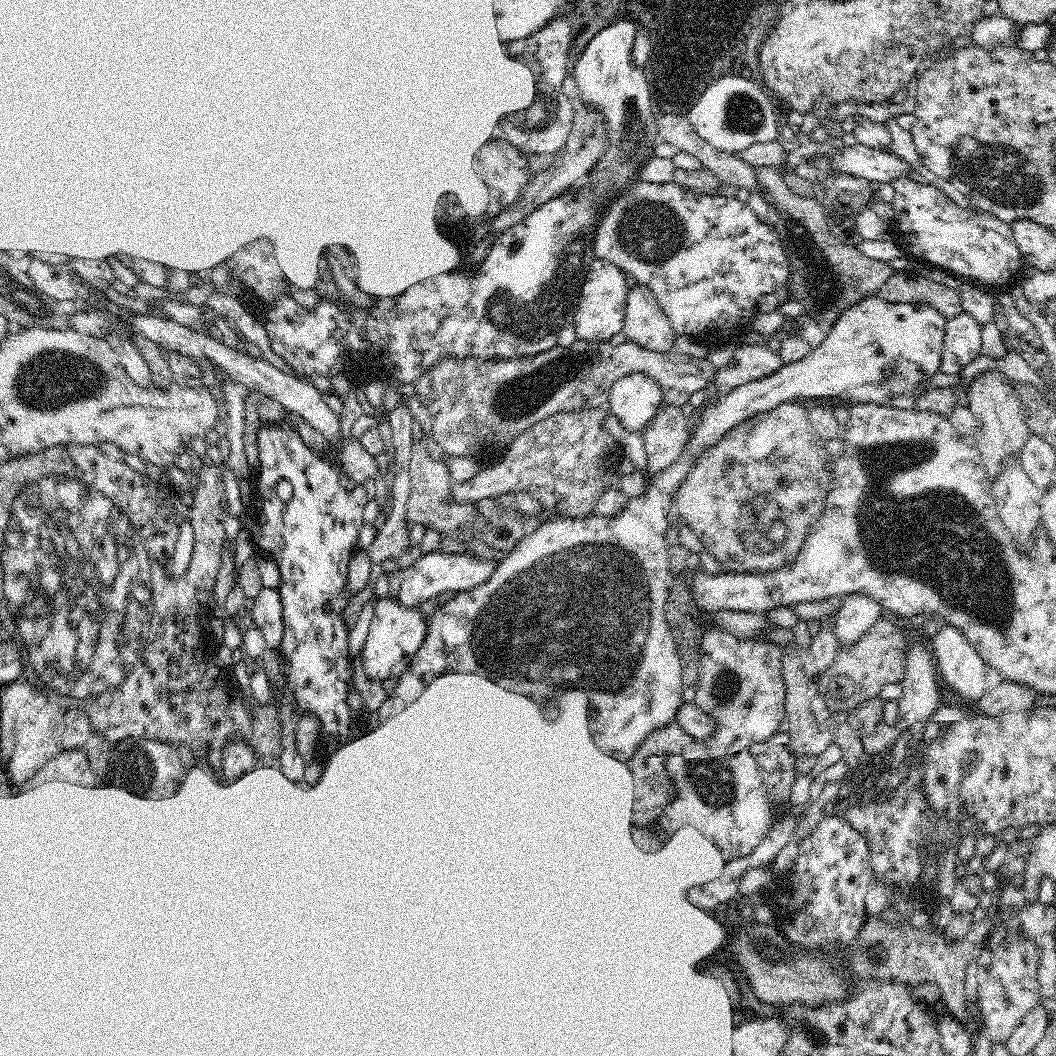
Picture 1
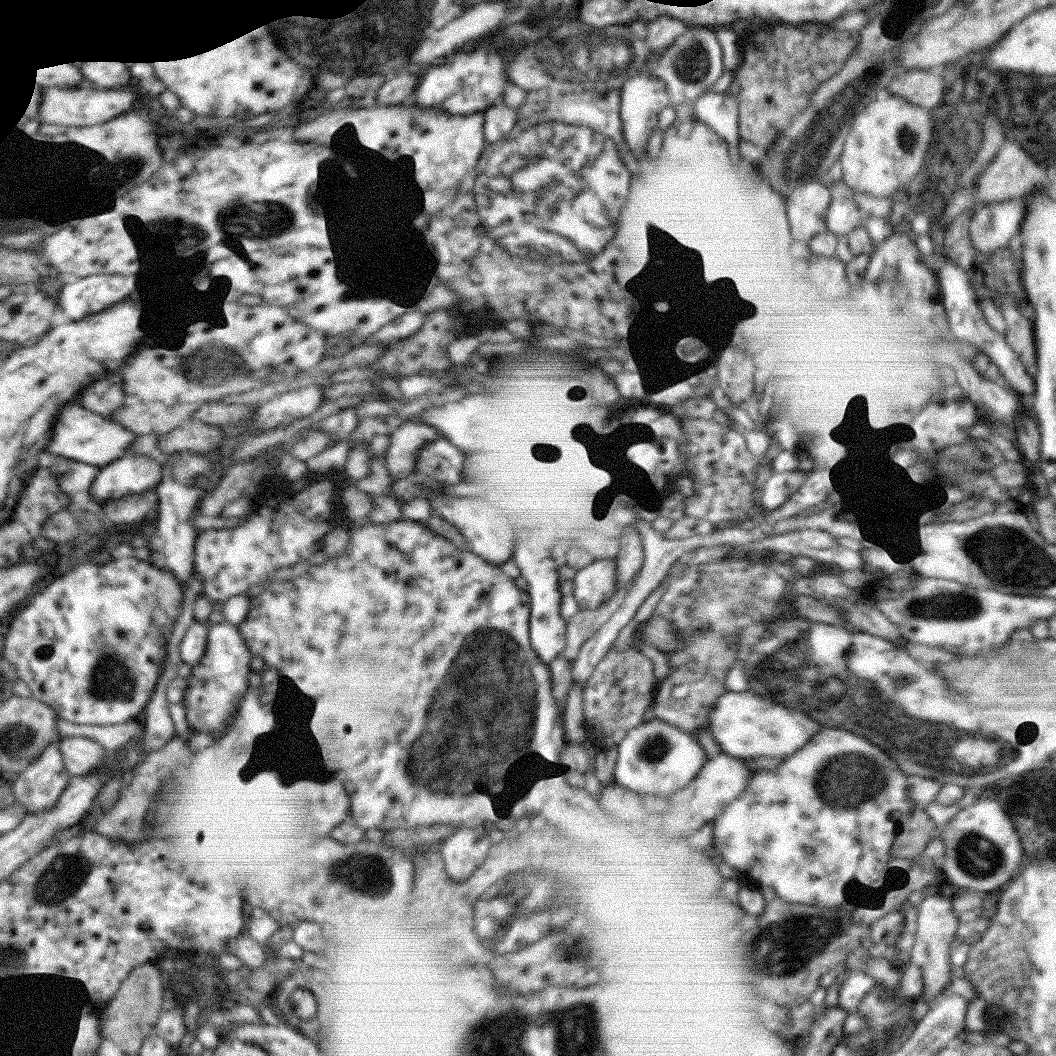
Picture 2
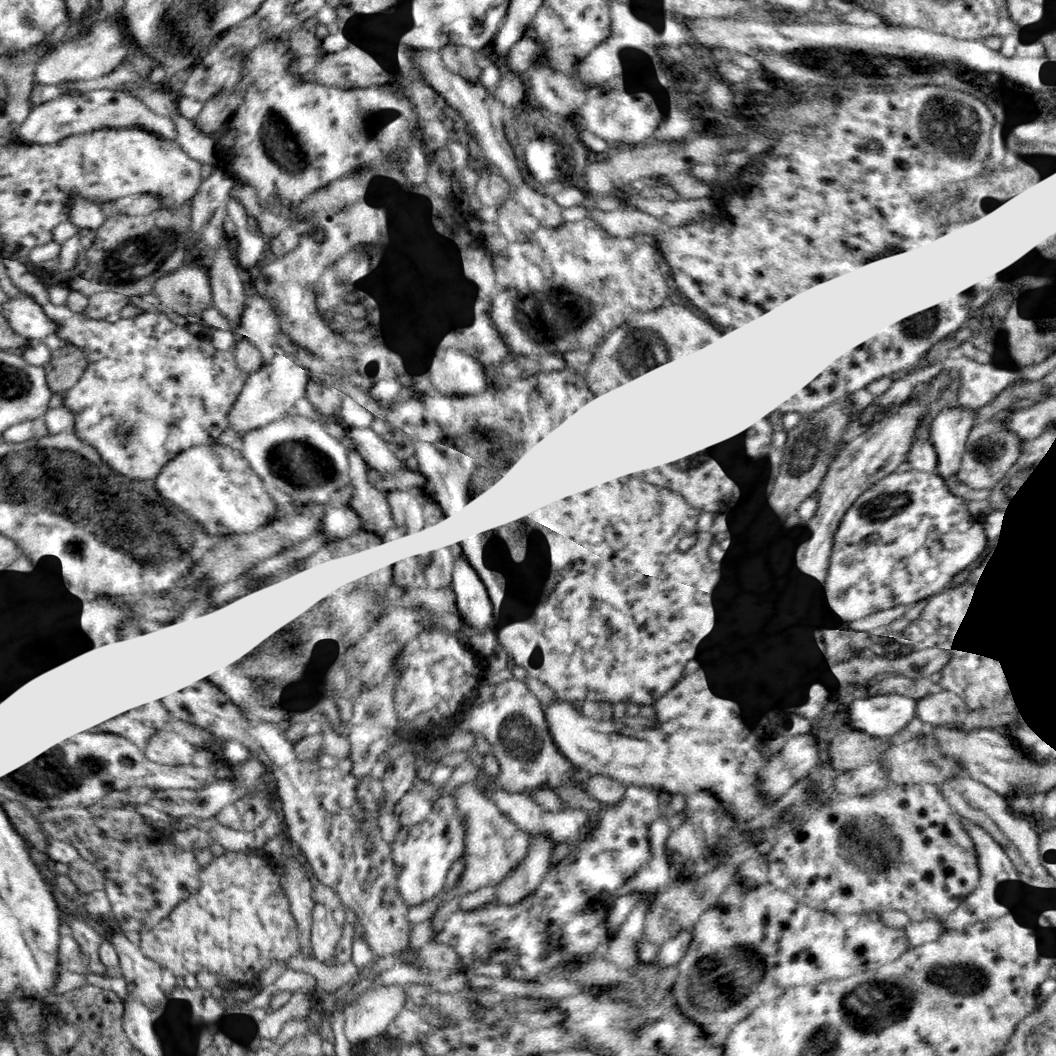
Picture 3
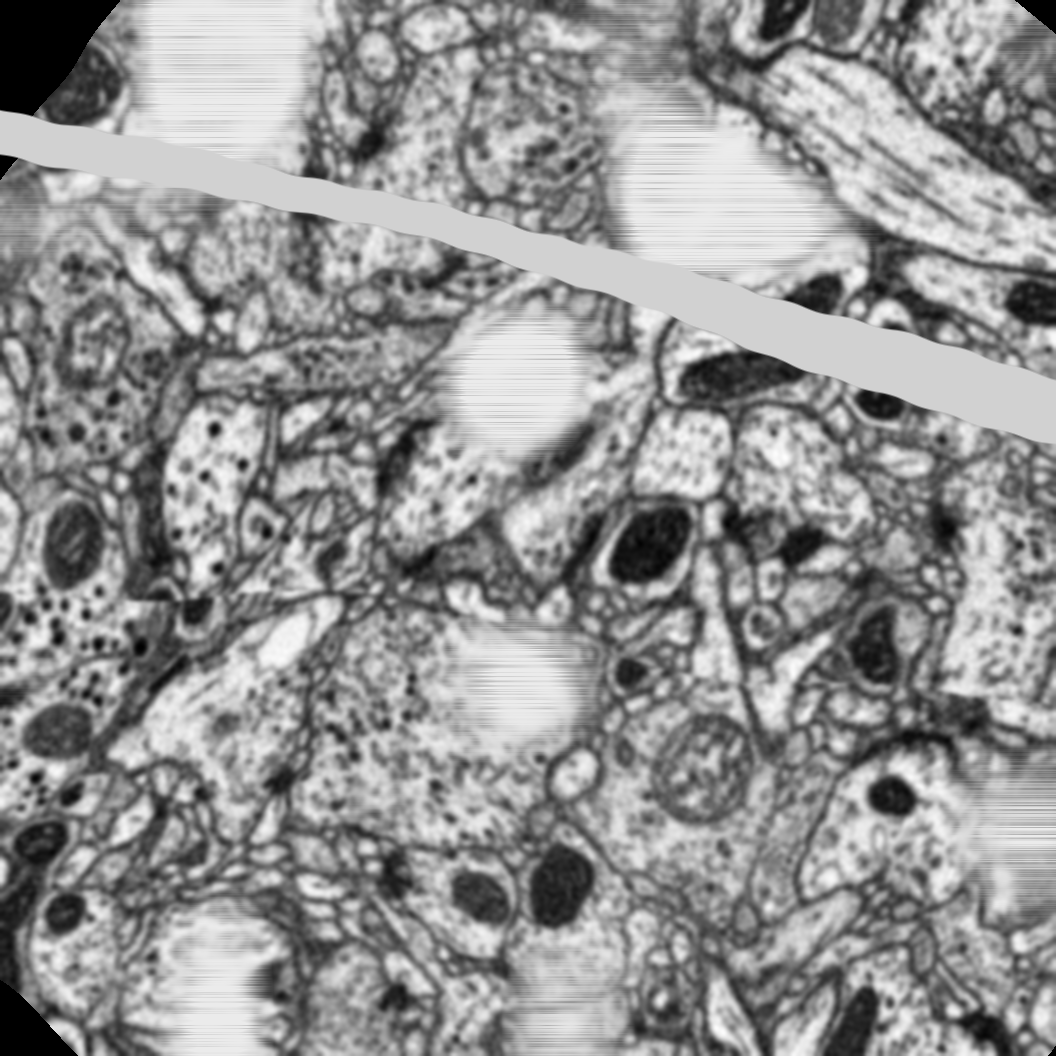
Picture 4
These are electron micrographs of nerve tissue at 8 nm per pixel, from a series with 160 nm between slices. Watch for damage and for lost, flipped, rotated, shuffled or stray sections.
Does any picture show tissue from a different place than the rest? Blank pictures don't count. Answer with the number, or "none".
none

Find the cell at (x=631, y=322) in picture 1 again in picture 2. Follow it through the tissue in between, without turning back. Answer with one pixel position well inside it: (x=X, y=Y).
(x=722, y=780)

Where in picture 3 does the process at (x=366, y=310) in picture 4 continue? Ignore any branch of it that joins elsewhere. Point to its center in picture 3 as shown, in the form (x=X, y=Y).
(x=324, y=931)

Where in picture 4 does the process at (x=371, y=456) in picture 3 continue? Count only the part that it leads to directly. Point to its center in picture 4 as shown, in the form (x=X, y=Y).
(x=624, y=628)

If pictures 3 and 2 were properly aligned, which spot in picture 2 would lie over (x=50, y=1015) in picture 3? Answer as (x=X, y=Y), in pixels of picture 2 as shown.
(x=1053, y=298)

